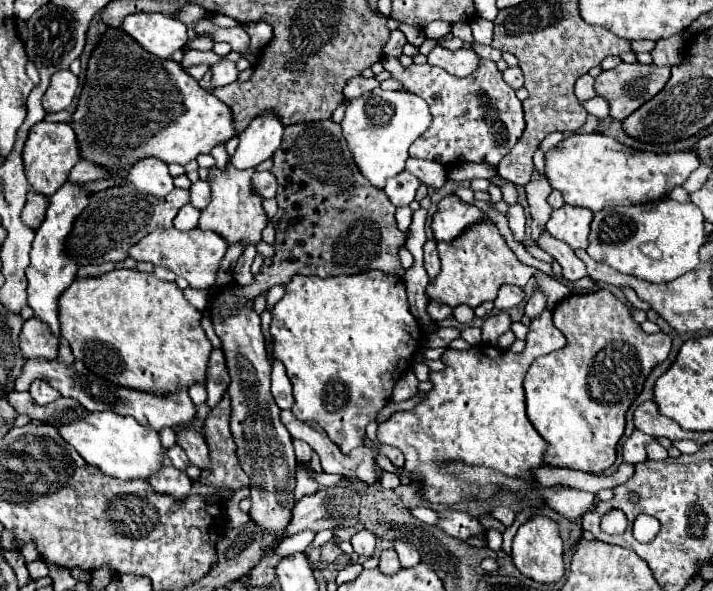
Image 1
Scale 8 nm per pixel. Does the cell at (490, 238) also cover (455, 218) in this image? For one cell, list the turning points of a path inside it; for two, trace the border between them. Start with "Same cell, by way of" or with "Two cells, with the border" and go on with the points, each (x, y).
Two cells, with the border (437, 241), (450, 242), (455, 240), (455, 238), (463, 235), (464, 231), (468, 230), (468, 227), (476, 226), (484, 222), (488, 217)

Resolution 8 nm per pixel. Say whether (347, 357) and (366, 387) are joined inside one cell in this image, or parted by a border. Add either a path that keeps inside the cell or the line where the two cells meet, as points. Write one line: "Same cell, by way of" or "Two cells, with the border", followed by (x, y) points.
Same cell, by way of (351, 374)

